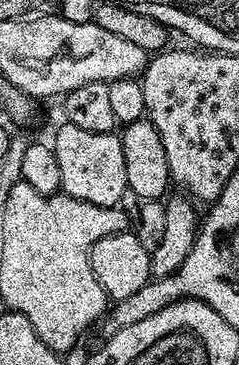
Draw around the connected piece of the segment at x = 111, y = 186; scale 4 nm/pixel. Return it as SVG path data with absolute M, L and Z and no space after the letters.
M69 124L62 127L52 137L56 161L60 163L61 193L76 200L84 200L97 206L118 206L126 191L124 176L124 148L117 133L88 132Z

